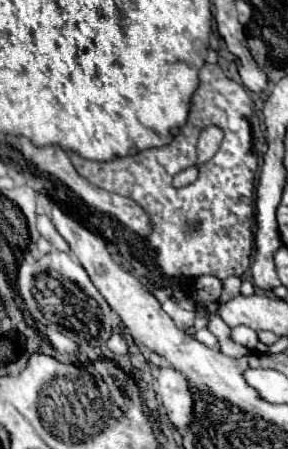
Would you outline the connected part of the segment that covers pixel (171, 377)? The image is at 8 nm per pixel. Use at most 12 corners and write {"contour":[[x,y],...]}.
{"contour":[[171,366],[157,370],[157,394],[171,424],[191,422],[191,390]]}

